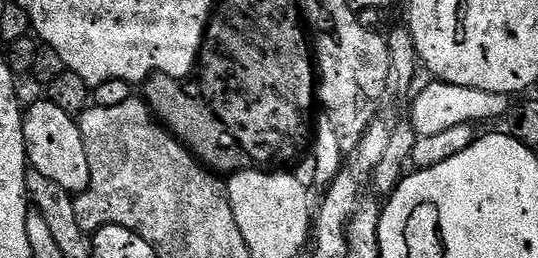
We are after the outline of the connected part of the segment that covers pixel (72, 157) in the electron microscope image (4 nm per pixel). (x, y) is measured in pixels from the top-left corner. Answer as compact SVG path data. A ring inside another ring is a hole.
M42 99L31 109L25 110L22 130L29 168L40 171L40 175L52 179L52 183L64 187L64 191L68 191L71 195L83 193L90 186L88 155L84 151L84 139L80 135L77 120L70 117L68 111L60 111L56 103Z

